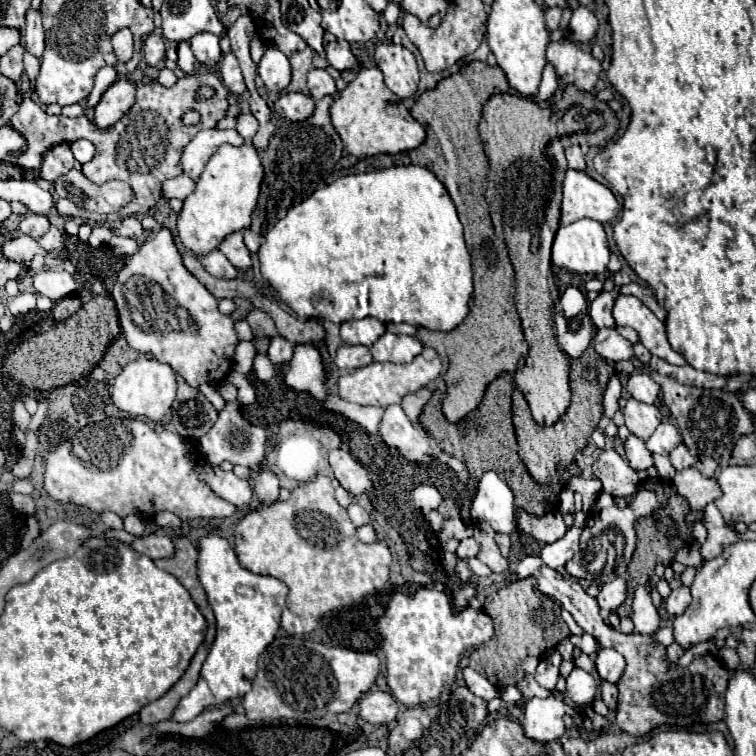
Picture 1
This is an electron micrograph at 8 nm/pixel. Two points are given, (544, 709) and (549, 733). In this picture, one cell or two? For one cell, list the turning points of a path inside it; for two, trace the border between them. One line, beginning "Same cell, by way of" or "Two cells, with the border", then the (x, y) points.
Same cell, by way of (547, 721)

